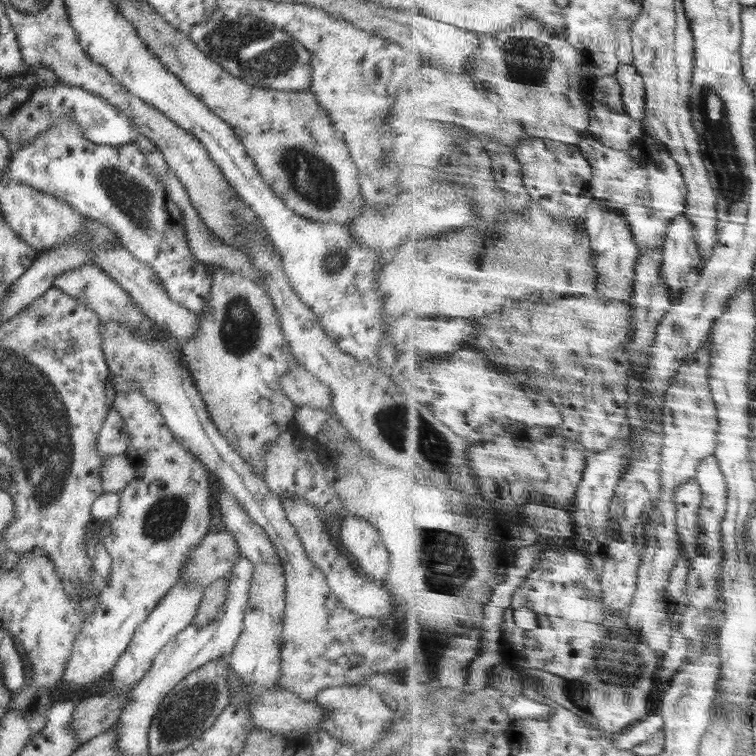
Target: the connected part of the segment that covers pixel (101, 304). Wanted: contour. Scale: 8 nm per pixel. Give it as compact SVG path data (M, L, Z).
M96 264L80 266L68 272L62 272L52 287L58 287L62 292L73 296L77 301L80 301L86 307L94 310L98 314L98 318L102 323L118 322L124 328L132 330L134 336L146 338L150 336L152 340L160 340L162 336L166 336L167 332L159 327L146 313L141 311L141 308L132 300L130 293L126 292L106 271L102 270Z

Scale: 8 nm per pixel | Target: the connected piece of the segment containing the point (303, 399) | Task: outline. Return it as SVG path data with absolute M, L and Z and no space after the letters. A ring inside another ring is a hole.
M302 365L283 375L280 384L284 394L293 401L296 408L310 406L314 409L330 409L333 407L330 388L322 384Z

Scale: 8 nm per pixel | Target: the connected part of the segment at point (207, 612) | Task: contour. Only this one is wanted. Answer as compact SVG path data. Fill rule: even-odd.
M228 576L216 579L205 588L204 596L196 616L193 618L192 626L197 628L204 628L210 621L216 618L216 615L220 612L223 606L224 600L226 600L226 594L228 594L228 582L230 578Z

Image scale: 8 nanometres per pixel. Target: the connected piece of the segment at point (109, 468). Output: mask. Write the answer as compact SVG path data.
M126 456L103 458L102 468L100 468L103 492L124 490L135 476L134 467Z

